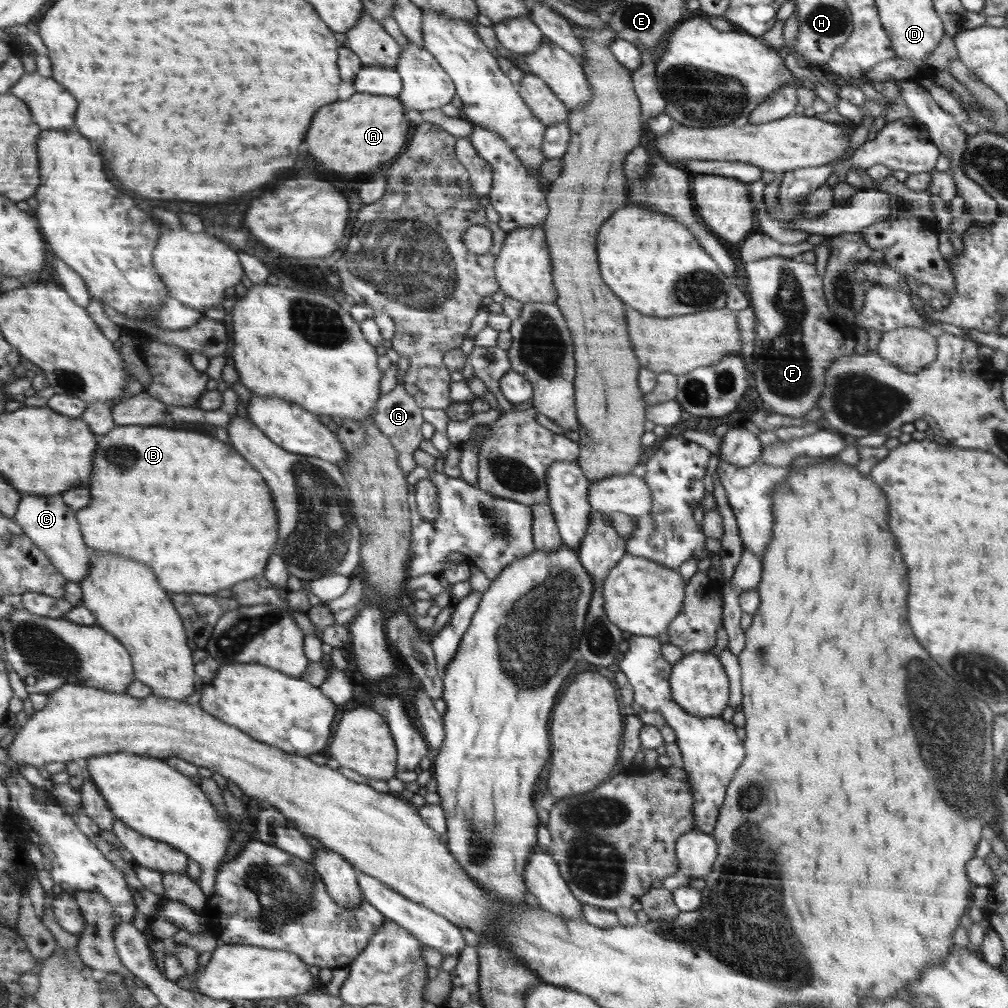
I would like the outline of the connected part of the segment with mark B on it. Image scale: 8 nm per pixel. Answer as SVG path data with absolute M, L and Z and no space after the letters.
M128 425L116 426L108 434L100 437L100 448L96 452L98 456L98 468L95 469L96 480L92 480L91 487L94 500L88 508L79 510L79 521L82 524L85 540L89 547L95 551L110 551L124 556L132 556L136 560L144 560L146 564L152 564L156 572L160 572L160 580L164 580L164 588L172 592L202 592L202 594L214 594L224 588L232 588L234 584L254 578L256 574L262 574L268 558L275 552L276 540L278 540L278 514L274 508L274 500L270 494L270 488L260 476L256 468L252 468L230 444L210 436L200 434L194 430L172 430L162 425Z

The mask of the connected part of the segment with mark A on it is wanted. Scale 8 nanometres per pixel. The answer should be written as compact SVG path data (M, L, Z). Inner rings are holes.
M354 93L350 98L320 110L320 116L316 116L316 124L312 124L312 132L308 132L308 152L320 164L330 166L336 172L368 172L400 152L400 148L406 144L408 130L410 122L404 118L404 104L398 97Z

